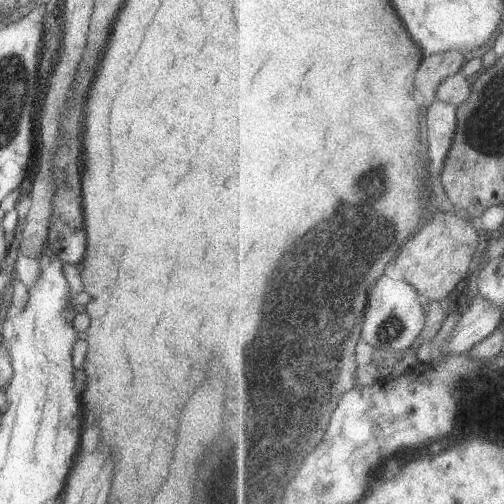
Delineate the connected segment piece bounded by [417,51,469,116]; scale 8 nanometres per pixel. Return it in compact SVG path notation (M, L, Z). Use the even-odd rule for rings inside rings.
M460 51L425 57L417 75L418 95L425 116L431 104L439 98L438 87L448 77L460 73L468 60L469 56Z

